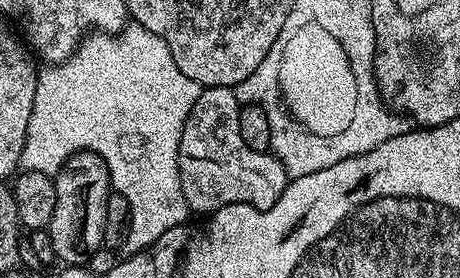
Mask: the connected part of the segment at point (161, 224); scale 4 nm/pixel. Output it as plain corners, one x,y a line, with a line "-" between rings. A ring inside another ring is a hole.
125,25
119,34
92,32
77,46
64,62
41,69
36,76
34,108
26,142
22,148
20,166
24,170
55,176
65,169
68,159
88,151
96,154
108,169
108,181
117,194
126,196
130,204
128,235
118,248
121,255
137,254
150,248
170,228
178,228
189,221
190,211
182,192
180,174
168,170
168,130
136,130
136,66
152,66
156,62
156,43
160,38
145,26

